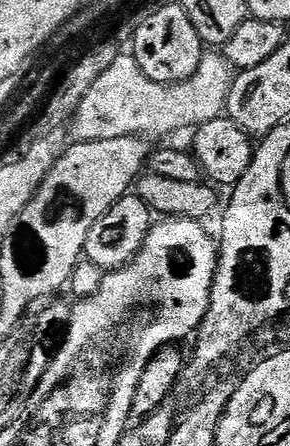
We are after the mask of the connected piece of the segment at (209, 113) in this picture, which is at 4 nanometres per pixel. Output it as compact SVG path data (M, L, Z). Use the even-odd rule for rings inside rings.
M119 54L95 86L87 90L83 102L79 102L77 113L71 121L74 141L106 140L124 136L169 136L172 132L192 129L198 124L211 122L226 111L229 91L235 79L234 69L229 67L224 55L202 55L199 70L191 78L178 84L151 82L135 62L132 54Z

